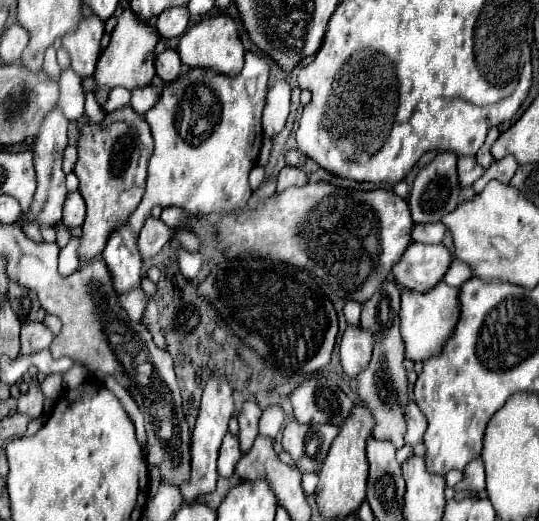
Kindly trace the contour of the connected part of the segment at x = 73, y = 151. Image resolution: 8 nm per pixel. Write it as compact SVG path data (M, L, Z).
M69 144L67 146L67 150L65 150L65 160L63 160L63 170L69 174L69 172L73 172L73 168L75 168L75 162L77 162L77 148L73 146L73 144Z

